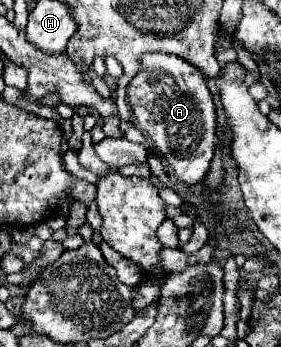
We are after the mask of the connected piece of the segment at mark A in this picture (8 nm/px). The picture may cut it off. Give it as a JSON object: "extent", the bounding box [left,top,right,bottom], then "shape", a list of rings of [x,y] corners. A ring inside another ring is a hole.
{"extent":[127,53,217,183],"shape":[[[151,53],[139,59],[139,71],[127,89],[127,101],[133,109],[135,127],[159,147],[159,157],[173,167],[179,181],[199,183],[209,171],[217,135],[215,105],[205,77],[179,55]]]}

